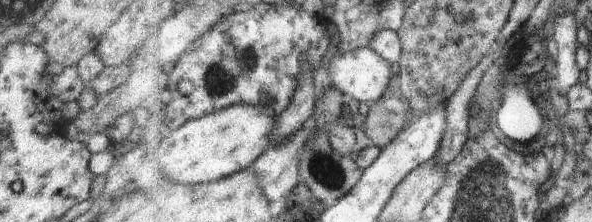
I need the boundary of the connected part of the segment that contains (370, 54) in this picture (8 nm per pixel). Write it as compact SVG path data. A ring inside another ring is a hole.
M367 47L346 54L341 50L334 58L330 70L334 79L333 86L343 90L345 95L350 95L359 102L365 101L368 105L377 103L388 92L391 79L395 75L389 60L377 50Z

